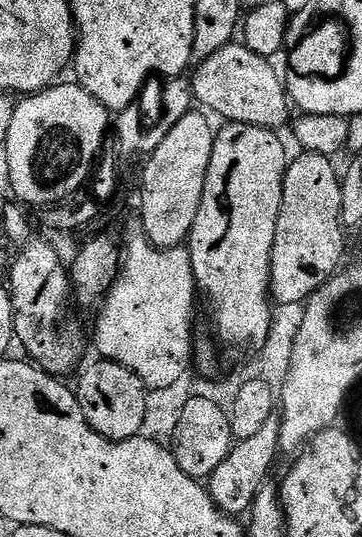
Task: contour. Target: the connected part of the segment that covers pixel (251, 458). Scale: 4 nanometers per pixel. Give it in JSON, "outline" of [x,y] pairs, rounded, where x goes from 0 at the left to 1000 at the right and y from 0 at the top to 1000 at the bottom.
{"outline":[[[751,773],[746,784],[732,786],[715,806],[702,806],[702,814],[660,819],[624,855],[591,873],[569,905],[588,933],[602,940],[602,948],[616,952],[622,959],[666,963],[663,959],[682,961],[693,953],[713,918],[743,898],[740,883],[749,881],[751,868],[762,862],[762,847],[776,845],[776,806],[773,773]]]}

